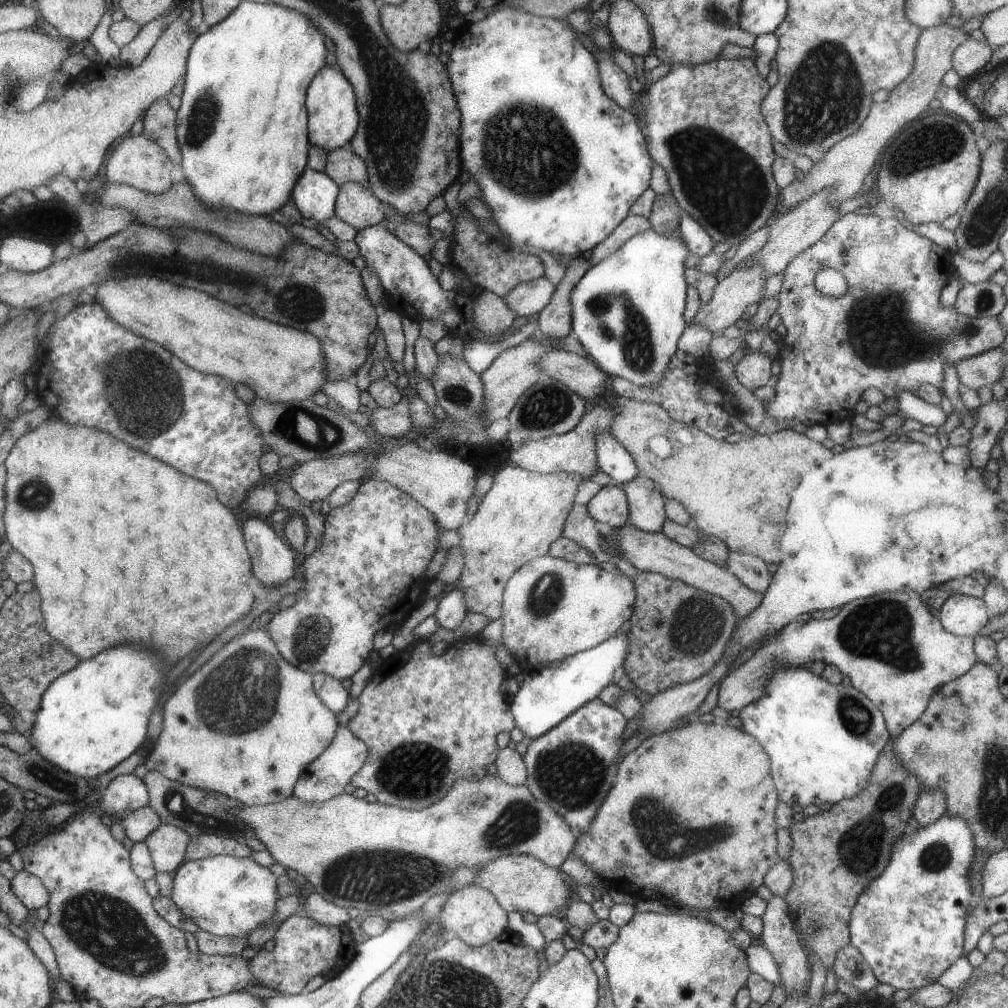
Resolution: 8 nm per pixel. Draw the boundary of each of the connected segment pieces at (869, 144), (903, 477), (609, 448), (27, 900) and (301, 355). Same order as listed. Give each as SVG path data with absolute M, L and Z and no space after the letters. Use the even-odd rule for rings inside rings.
M947 23L922 29L922 34L918 37L917 48L914 49L914 68L911 69L909 76L890 90L889 96L883 102L873 102L859 130L855 130L850 137L843 138L837 145L834 145L825 158L814 162L813 166L803 173L801 180L795 179L790 185L780 189L779 204L782 211L790 209L797 202L811 196L813 192L819 192L827 186L833 186L833 200L829 202L831 206L837 206L839 202L842 203L851 196L857 196L855 192L859 190L871 164L877 160L881 146L887 144L903 124L911 122L913 118L917 119L917 116L925 110L925 106L933 98L933 92L940 89L943 73L952 68L954 50L967 38L971 38L969 32L963 32L961 28L952 27Z
M903 438L844 449L808 470L803 482L799 482L799 490L795 490L795 498L791 498L791 510L785 514L783 546L779 546L781 560L762 601L745 618L738 618L739 624L734 626L723 656L709 672L694 681L652 694L641 704L635 717L639 726L636 730L652 736L683 728L685 718L697 710L711 686L721 681L727 671L731 672L731 665L741 652L805 612L840 608L846 602L885 591L915 591L921 595L927 589L956 578L964 579L975 571L989 574L999 554L1007 548L1007 530L997 524L997 491L985 486L981 473L977 467L965 468L961 478L961 468L953 464L945 466L939 449L933 452L933 448L929 450L923 443Z
M603 430L595 438L597 438L595 454L598 470L609 475L610 484L620 485L638 474L631 455L613 438L611 432Z
M25 870L19 871L13 878L12 889L29 910L39 910L49 904L49 892L43 886L43 880Z
M151 276L111 278L92 292L95 302L127 330L162 346L193 370L245 384L255 399L271 403L304 401L326 381L322 343L315 335L247 316L201 292Z

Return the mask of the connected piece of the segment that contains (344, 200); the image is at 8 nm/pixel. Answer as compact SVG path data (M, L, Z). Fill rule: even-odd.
M356 182L338 186L334 216L356 231L380 223L384 216L379 211L379 201L369 187Z

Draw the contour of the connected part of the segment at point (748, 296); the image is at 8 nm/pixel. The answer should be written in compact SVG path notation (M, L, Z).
M747 266L747 268L735 269L723 280L719 280L715 284L713 296L707 300L707 304L699 306L699 310L695 312L693 320L690 320L689 323L699 324L707 332L711 332L713 337L718 337L725 328L741 318L747 306L762 300L761 288L763 288L763 282L765 282L765 278L763 278L761 266Z

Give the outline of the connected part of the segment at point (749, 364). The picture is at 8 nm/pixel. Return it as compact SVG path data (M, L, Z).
M746 350L734 365L734 375L741 386L753 391L769 380L769 362L758 351Z

